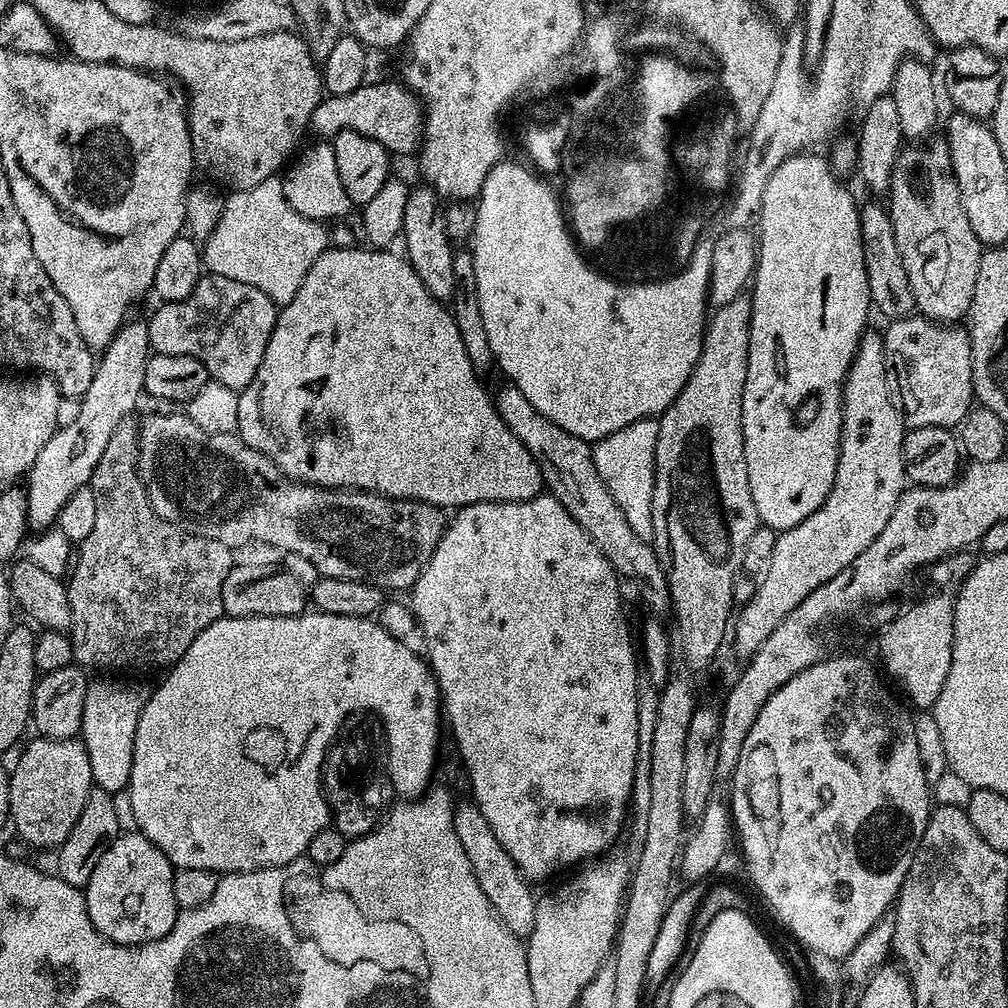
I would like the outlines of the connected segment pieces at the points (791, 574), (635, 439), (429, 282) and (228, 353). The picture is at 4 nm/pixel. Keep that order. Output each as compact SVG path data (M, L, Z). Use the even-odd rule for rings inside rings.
M865 331L860 338L860 344L844 376L844 421L840 431L840 453L838 454L838 470L834 474L834 484L828 497L810 518L798 522L790 530L779 533L774 542L774 554L770 554L768 566L759 577L756 589L751 598L739 609L734 620L734 636L736 632L736 648L744 655L751 657L774 634L774 626L805 600L810 593L818 590L834 574L846 570L878 534L890 522L890 514L894 514L894 506L905 490L904 475L904 437L906 425L900 417L899 410L892 405L892 397L888 394L888 379L886 378L886 362L884 361L884 338L879 331Z
M659 419L639 420L610 434L605 440L595 441L592 450L594 466L598 466L598 474L602 474L602 482L606 482L610 494L614 494L614 502L622 506L622 514L626 514L626 522L634 526L634 534L645 538L651 537L654 526L652 499L656 481L656 447L659 429Z
M431 186L423 187L413 187L406 198L406 218L402 233L402 244L404 240L405 248L403 251L406 253L408 263L418 274L418 278L422 278L422 286L430 290L434 299L448 302L454 294L454 258L452 257L454 244L448 238L441 197L437 196Z
M204 274L189 296L159 306L153 316L147 317L148 346L152 352L198 358L206 366L209 377L222 386L242 390L254 382L278 315L278 305L262 294L258 286Z

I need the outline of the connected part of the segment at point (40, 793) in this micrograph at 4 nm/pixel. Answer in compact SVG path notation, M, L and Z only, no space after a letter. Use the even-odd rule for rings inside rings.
M35 738L28 745L23 745L24 753L16 760L16 765L11 765L10 775L8 777L8 811L10 813L11 827L16 827L15 835L19 839L25 840L26 843L40 848L55 849L61 842L70 834L70 830L74 830L74 822L78 822L78 818L82 814L82 806L86 806L86 802L90 798L94 787L92 782L92 771L90 770L90 758L86 754L83 743L79 739L73 738L70 740L46 740L43 738Z

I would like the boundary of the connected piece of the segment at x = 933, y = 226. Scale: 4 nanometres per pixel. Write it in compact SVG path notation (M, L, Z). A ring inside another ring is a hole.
M947 139L935 140L923 146L905 147L896 157L886 207L919 315L937 322L960 322L972 308L982 245L974 230L970 230L966 210L962 210Z

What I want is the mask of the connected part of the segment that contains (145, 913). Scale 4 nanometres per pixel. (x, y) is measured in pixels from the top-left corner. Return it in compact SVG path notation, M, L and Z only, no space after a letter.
M139 830L131 831L121 834L106 854L102 854L98 866L94 866L94 874L90 874L90 882L83 889L84 901L90 922L94 922L96 929L108 940L116 944L149 944L161 940L172 929L178 915L174 902L174 865Z

